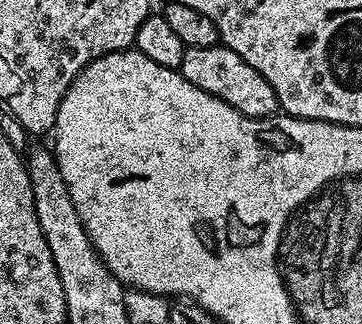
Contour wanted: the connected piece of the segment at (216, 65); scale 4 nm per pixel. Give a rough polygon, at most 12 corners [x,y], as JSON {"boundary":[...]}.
{"boundary":[[222,44],[187,48],[180,74],[251,118],[277,113],[274,88]]}

